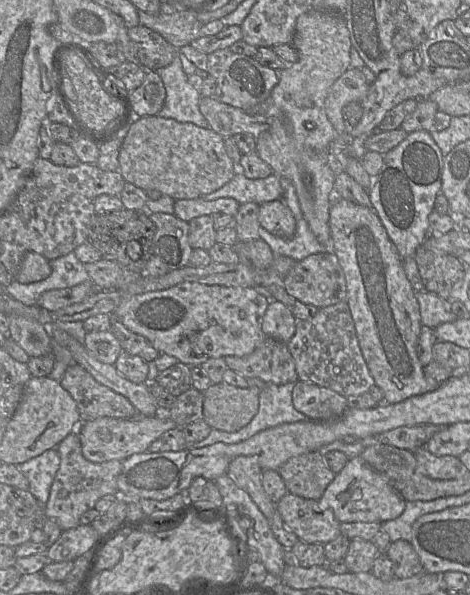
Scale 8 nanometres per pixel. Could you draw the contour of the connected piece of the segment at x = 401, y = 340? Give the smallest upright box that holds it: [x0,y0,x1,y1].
[329,198,436,404]

